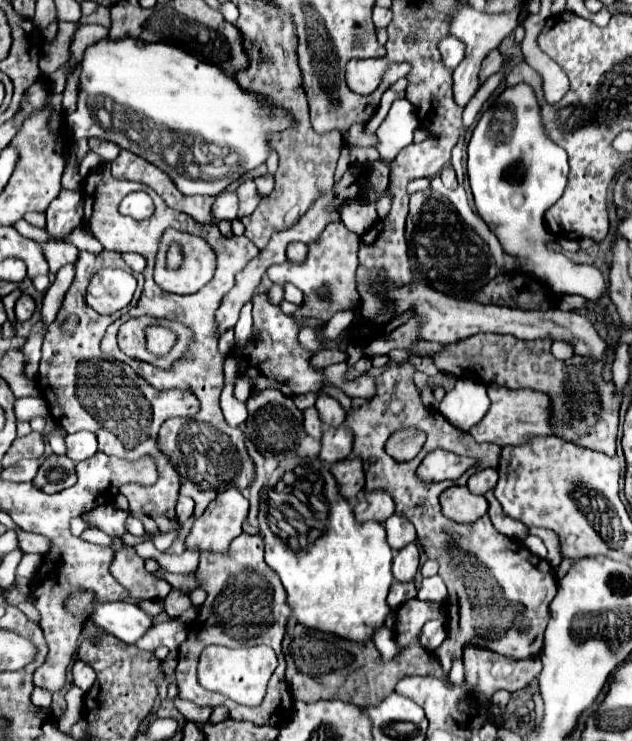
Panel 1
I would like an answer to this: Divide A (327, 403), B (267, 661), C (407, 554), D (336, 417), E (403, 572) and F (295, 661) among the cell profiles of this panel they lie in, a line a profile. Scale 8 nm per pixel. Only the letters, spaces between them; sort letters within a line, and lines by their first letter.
A D
B
C E
F

